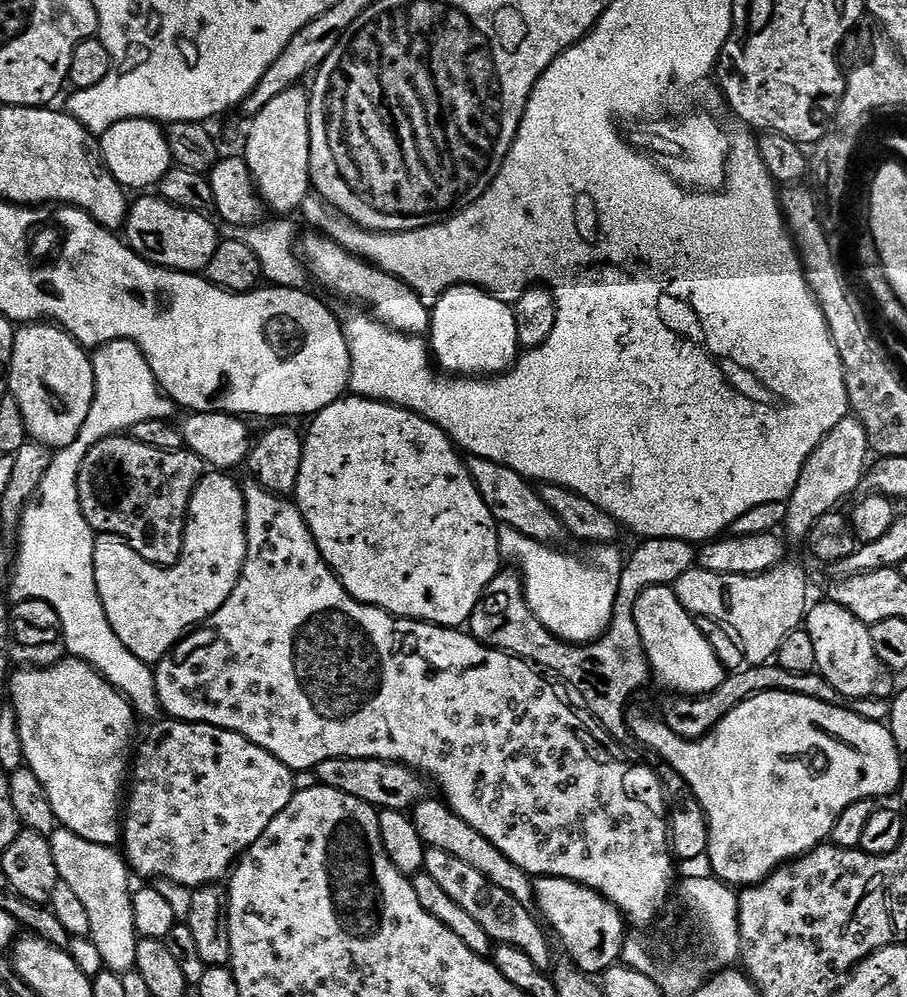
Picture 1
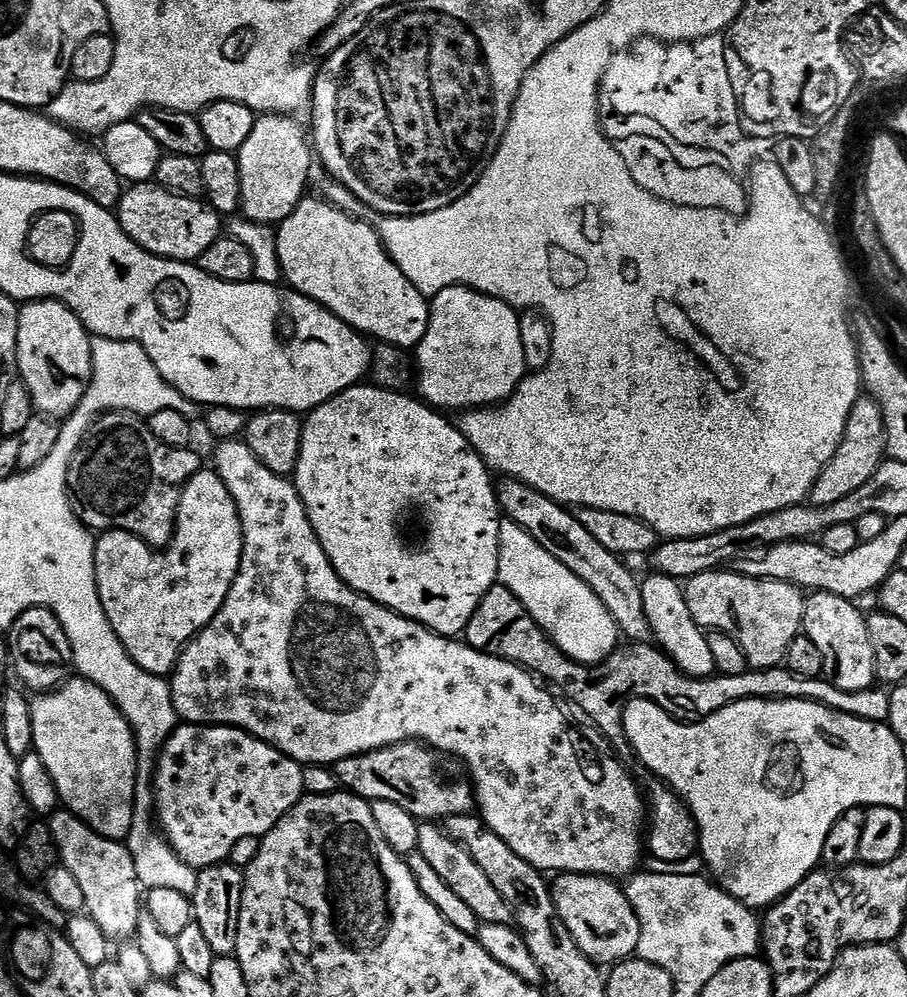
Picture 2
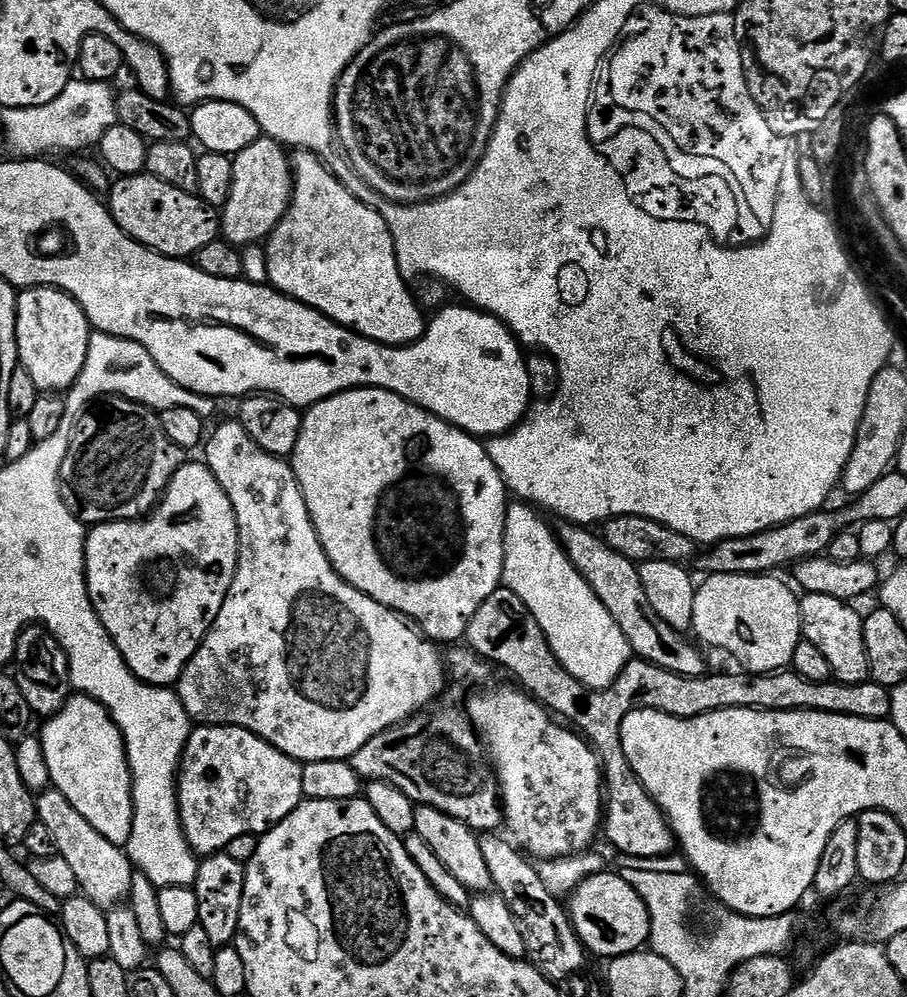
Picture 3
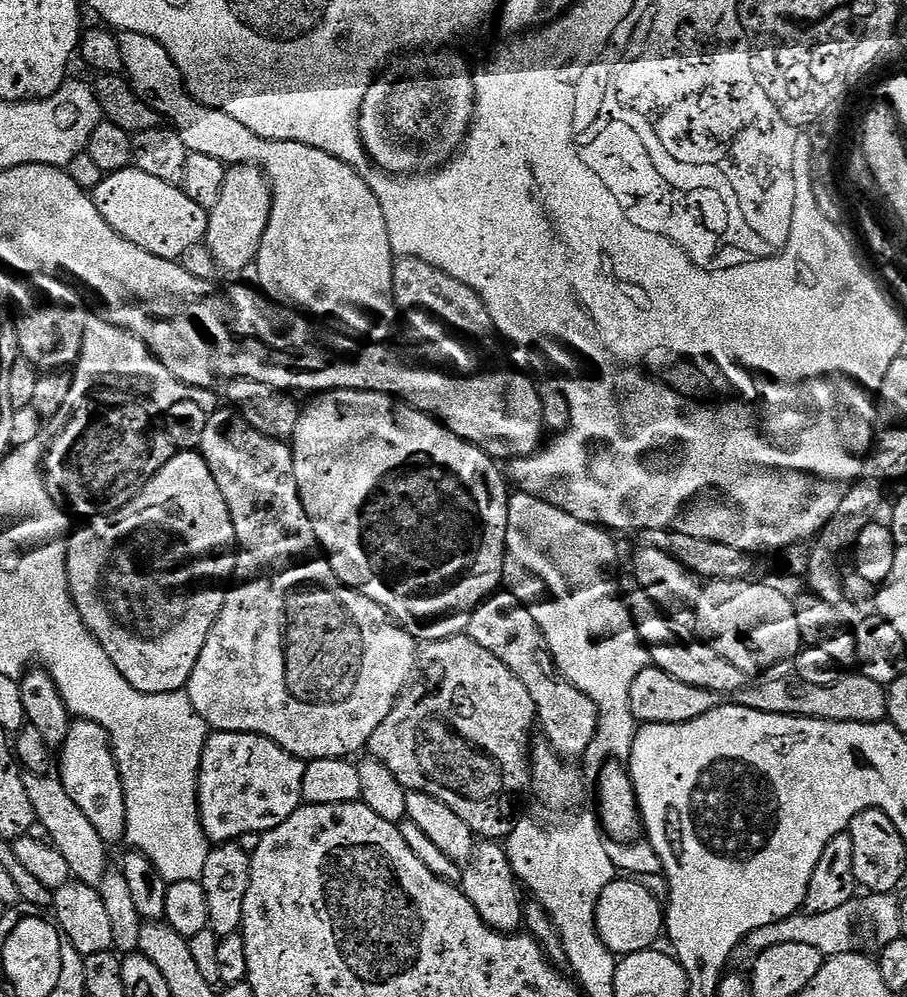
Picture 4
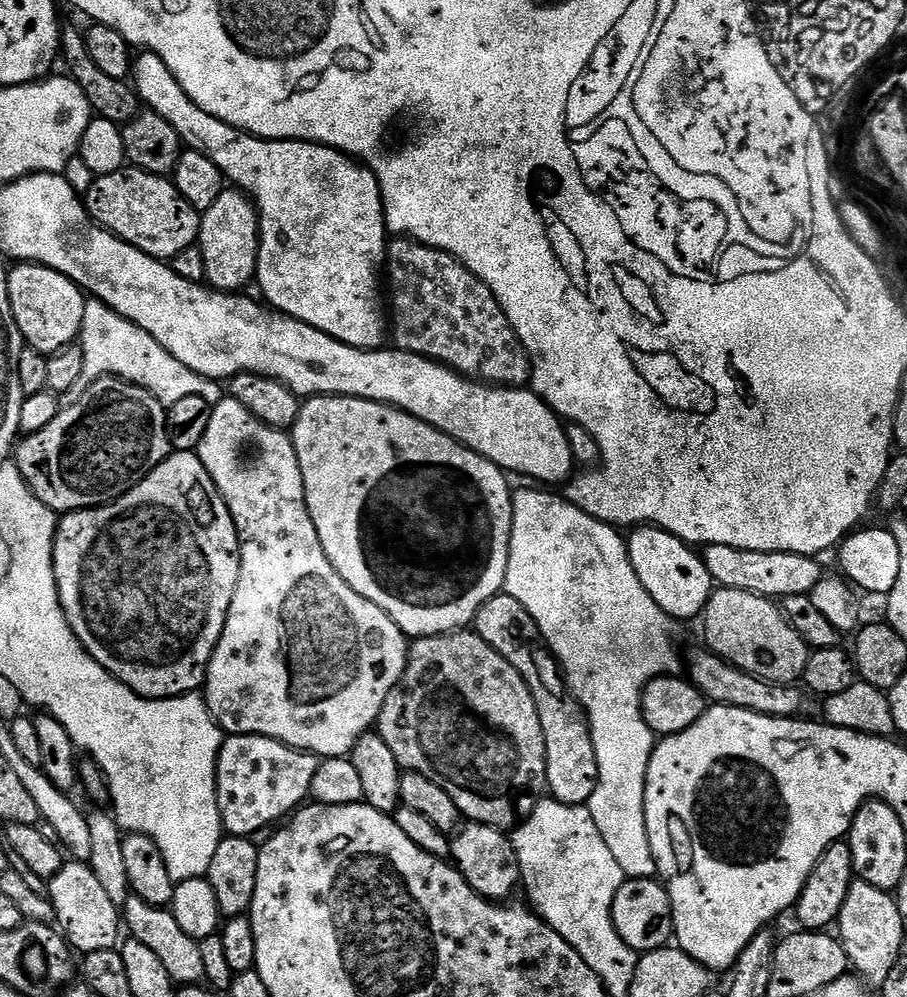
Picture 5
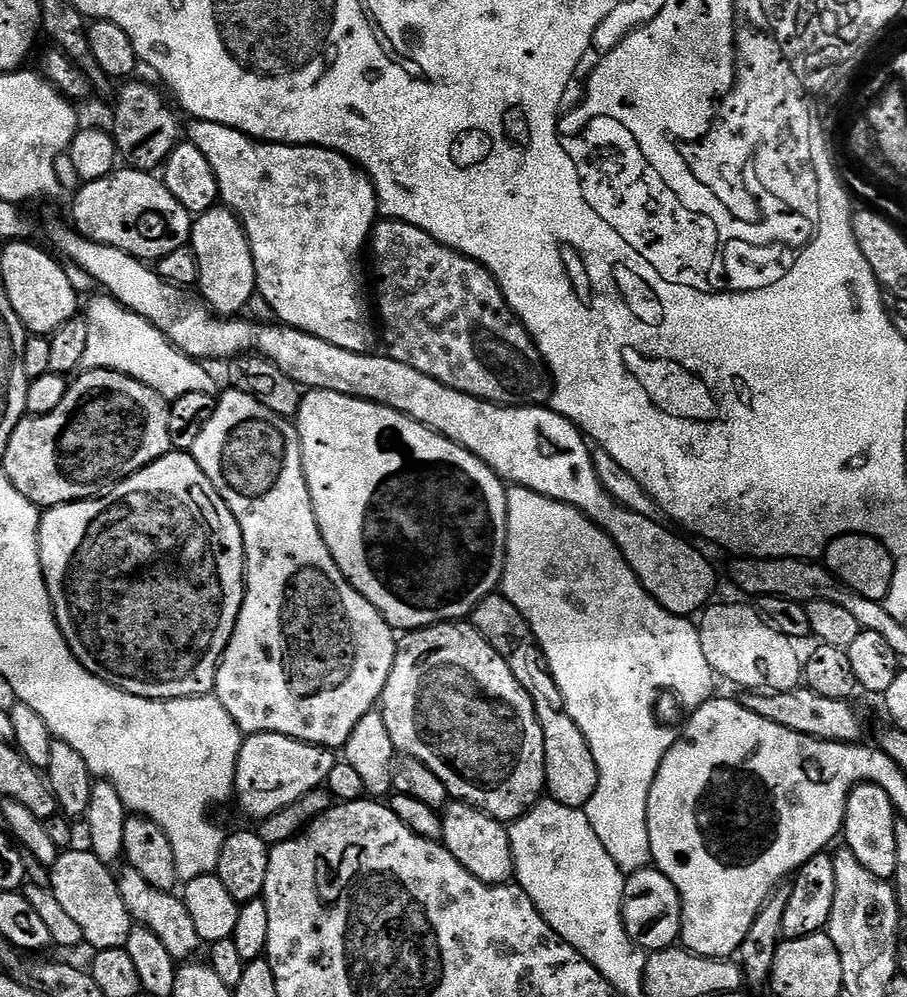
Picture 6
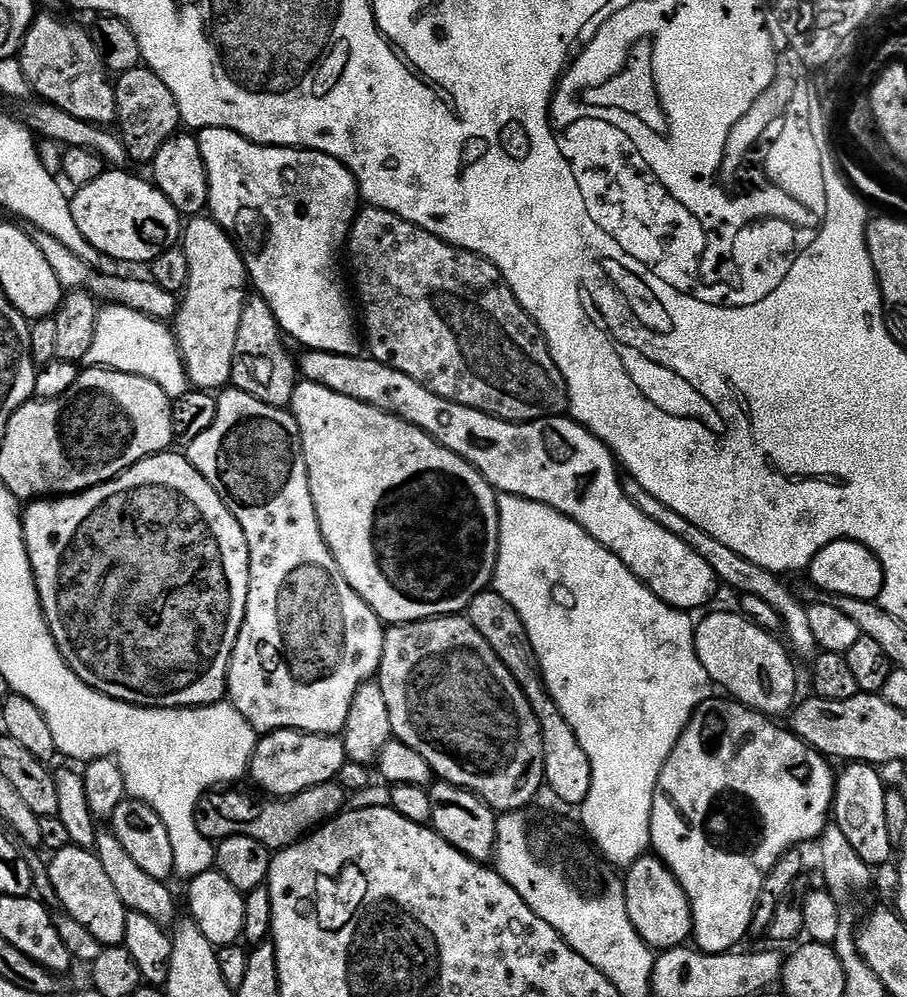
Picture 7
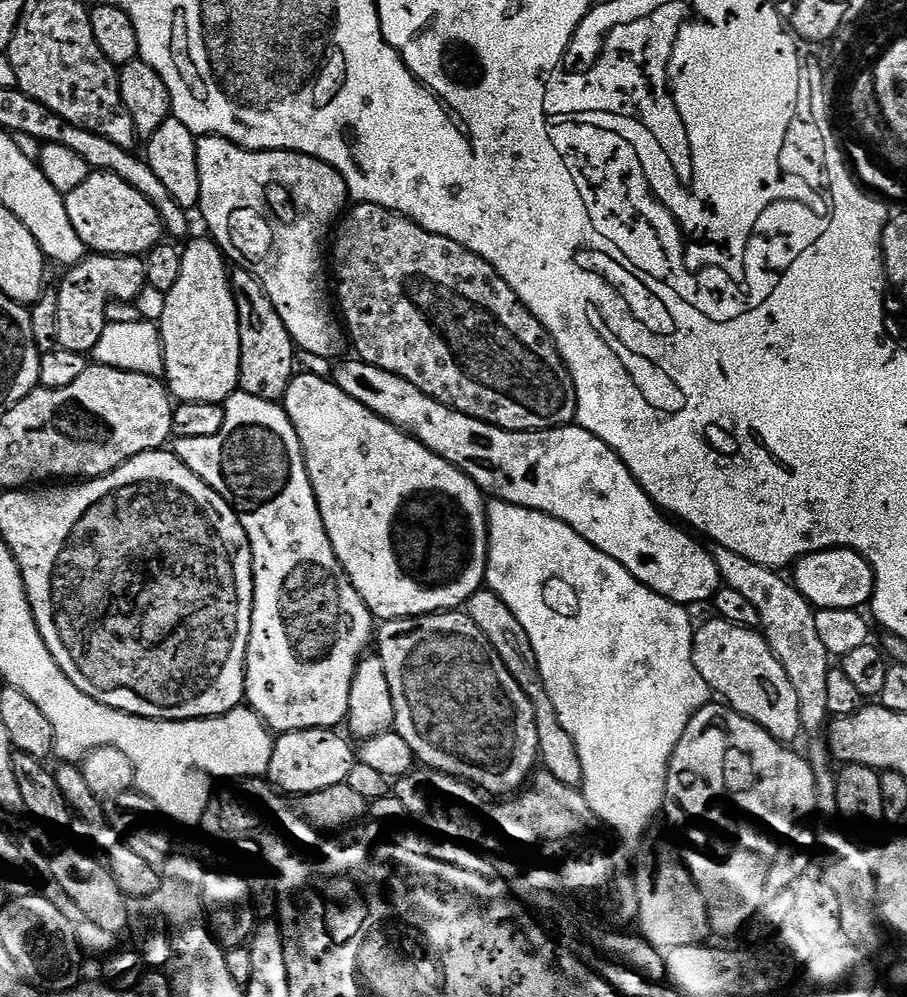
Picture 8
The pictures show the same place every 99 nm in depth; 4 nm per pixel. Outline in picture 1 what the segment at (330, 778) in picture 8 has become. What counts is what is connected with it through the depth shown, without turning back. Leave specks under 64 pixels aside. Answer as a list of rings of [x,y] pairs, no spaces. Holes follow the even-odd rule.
[[[164,718],[156,723],[160,722],[161,724],[156,724],[149,730],[148,737],[145,738],[140,753],[138,753],[139,748],[135,753],[134,763],[130,768],[130,791],[126,796],[126,823],[122,828],[122,845],[124,844],[122,852],[128,861],[129,869],[137,877],[165,876],[168,880],[185,884],[188,890],[195,890],[204,887],[205,884],[223,881],[233,871],[234,865],[248,851],[248,847],[254,842],[258,842],[258,838],[262,838],[266,826],[270,826],[270,822],[274,822],[274,818],[278,818],[278,814],[282,814],[282,810],[286,810],[286,806],[298,791],[296,778],[292,769],[287,768],[278,758],[274,758],[274,754],[270,754],[262,746],[250,742],[242,734],[227,732],[225,728],[215,728],[209,724],[191,724],[185,720]]]

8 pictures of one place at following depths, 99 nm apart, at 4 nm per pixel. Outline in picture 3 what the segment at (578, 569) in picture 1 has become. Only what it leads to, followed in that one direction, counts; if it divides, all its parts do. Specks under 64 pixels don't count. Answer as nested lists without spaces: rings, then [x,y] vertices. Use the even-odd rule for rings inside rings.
[[[509,503],[506,514],[506,526],[504,527],[504,579],[503,587],[506,587],[534,614],[534,622],[542,626],[542,634],[550,642],[558,662],[576,680],[582,681],[588,688],[599,688],[601,690],[610,688],[622,674],[622,670],[627,666],[628,661],[633,659],[634,653],[630,642],[626,642],[626,634],[618,630],[618,622],[610,618],[610,610],[598,602],[594,590],[578,574],[578,570],[570,562],[570,558],[565,554],[560,546],[557,533],[548,529],[548,524],[532,508],[527,508],[524,504]]]

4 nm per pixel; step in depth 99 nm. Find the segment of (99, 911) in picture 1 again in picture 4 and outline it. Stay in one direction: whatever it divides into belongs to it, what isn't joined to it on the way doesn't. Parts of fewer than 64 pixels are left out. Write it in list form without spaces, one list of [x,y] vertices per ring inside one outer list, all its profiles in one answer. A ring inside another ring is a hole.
[[[24,772],[24,785],[26,794],[30,794],[30,806],[34,806],[36,823],[42,829],[45,828],[47,839],[59,850],[62,858],[66,858],[66,866],[70,866],[73,877],[79,883],[99,885],[100,879],[104,877],[106,865],[104,865],[104,855],[110,852],[109,845],[90,826],[90,818],[74,806],[74,798],[66,794],[62,782],[51,775],[36,776],[33,772]]]

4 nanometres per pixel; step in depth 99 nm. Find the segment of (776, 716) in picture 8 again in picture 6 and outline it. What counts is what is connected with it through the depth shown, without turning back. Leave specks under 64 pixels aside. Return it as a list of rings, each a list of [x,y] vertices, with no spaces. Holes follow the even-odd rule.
[[[715,604],[703,609],[698,627],[706,662],[710,662],[717,677],[724,679],[725,676],[730,683],[737,684],[740,690],[763,690],[769,693],[785,692],[791,688],[801,687],[802,656],[801,653],[796,653],[797,645],[789,636],[783,636],[780,631],[773,628],[755,607],[752,609],[744,604]]]

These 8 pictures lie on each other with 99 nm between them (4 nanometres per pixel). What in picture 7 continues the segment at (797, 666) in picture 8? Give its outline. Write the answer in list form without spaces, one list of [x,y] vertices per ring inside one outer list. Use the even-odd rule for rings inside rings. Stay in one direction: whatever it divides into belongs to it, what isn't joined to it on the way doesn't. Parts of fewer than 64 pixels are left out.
[[[625,475],[622,483],[630,502],[634,502],[634,506],[638,506],[638,510],[642,510],[642,514],[646,518],[654,518],[654,522],[658,522],[658,526],[662,526],[662,530],[670,530],[670,534],[674,534],[674,538],[682,538],[682,542],[686,542],[686,546],[690,546],[690,550],[694,550],[699,556],[706,558],[706,562],[714,570],[717,581],[721,585],[729,584],[736,594],[762,598],[762,602],[770,602],[770,606],[774,606],[774,610],[780,613],[783,635],[788,635],[787,643],[797,657],[799,657],[798,655],[811,657],[817,651],[814,634],[810,627],[810,614],[805,601],[797,593],[796,597],[780,581],[783,579],[777,573],[762,570],[762,566],[754,566],[754,562],[742,558],[740,552],[730,550],[730,546],[718,542],[718,538],[714,538],[714,534],[694,526],[694,522],[690,522],[690,518],[682,518],[682,514],[678,514],[678,510],[666,506],[666,502],[658,502],[658,498],[654,498],[654,494],[650,494],[633,476]]]

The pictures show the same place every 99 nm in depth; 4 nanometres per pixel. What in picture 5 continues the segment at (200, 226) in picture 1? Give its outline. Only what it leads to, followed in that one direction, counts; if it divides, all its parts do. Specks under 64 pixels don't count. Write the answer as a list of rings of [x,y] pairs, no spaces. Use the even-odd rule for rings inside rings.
[[[128,166],[114,174],[97,176],[91,182],[88,196],[86,192],[88,214],[119,240],[165,262],[197,243],[201,213],[182,198],[171,179]]]

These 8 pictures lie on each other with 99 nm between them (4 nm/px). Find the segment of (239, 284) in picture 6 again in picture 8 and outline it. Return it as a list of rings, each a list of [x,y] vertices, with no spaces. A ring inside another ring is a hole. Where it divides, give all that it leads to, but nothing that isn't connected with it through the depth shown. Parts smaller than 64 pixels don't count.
[[[189,239],[183,245],[180,253],[182,274],[174,290],[164,293],[166,306],[162,309],[162,318],[158,322],[160,341],[164,347],[163,379],[169,393],[177,401],[223,404],[240,387],[240,323],[236,299],[232,293],[229,261],[215,240],[203,239]]]

